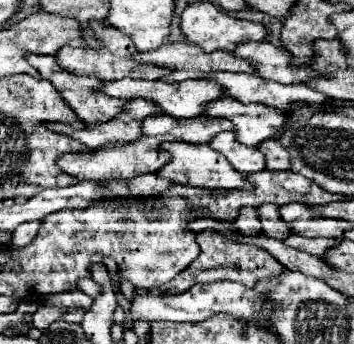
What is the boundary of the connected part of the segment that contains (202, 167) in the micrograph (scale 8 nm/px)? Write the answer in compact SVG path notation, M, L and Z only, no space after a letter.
M172 141L172 143L162 143L162 149L170 151L170 163L166 163L162 171L158 171L158 175L164 179L178 181L192 187L204 187L204 189L250 189L252 187L244 175L238 175L238 171L234 171L234 167L230 167L230 163L208 145Z

